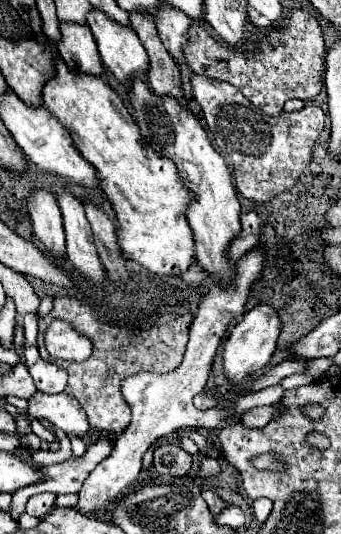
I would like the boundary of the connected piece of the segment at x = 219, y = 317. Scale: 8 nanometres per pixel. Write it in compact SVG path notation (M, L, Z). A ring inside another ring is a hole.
M257 247L257 251L251 251L249 255L245 255L245 259L237 261L237 279L233 279L233 287L229 287L229 291L221 291L221 287L217 287L217 283L213 283L209 287L209 293L203 295L203 301L199 303L197 315L193 319L191 331L189 331L189 341L187 341L187 349L183 355L181 365L171 371L171 373L137 373L131 375L127 379L121 381L121 395L127 401L127 405L133 411L133 419L129 423L129 427L119 435L119 439L115 441L115 449L113 453L101 461L91 475L87 477L87 481L83 483L83 489L79 491L79 503L77 503L77 511L81 513L95 513L95 511L103 511L111 499L121 497L129 485L137 479L139 471L141 471L141 457L143 453L149 449L149 445L167 435L173 433L179 427L205 427L205 429L217 429L221 421L225 421L227 417L241 415L257 405L275 405L281 401L283 397L283 387L275 385L275 387L267 387L259 393L249 393L249 395L241 395L235 405L229 409L215 408L214 411L201 411L193 405L193 397L197 393L203 391L211 367L213 367L213 359L217 353L217 347L229 327L229 323L237 317L245 313L245 303L251 291L251 285L255 283L255 279L259 277L261 269L263 269L263 261L265 261L265 251L263 247Z

